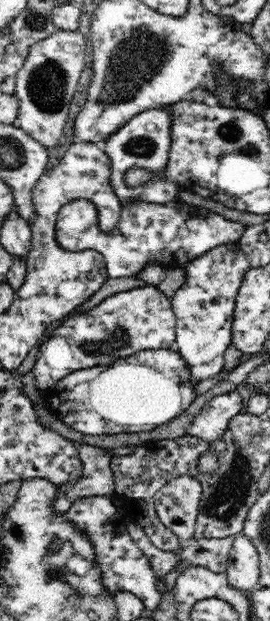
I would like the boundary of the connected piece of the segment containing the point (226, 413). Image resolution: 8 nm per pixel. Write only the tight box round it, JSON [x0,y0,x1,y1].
[187,391,244,444]

